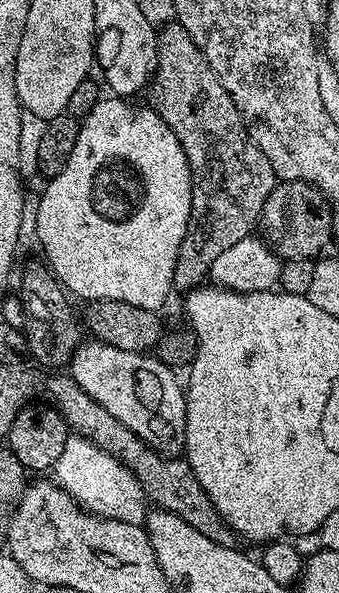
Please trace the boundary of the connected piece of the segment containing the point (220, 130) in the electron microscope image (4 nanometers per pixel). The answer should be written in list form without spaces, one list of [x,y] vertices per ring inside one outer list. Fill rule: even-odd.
[[[176,20],[165,23],[158,36],[158,68],[152,79],[153,90],[158,97],[157,109],[176,132],[184,148],[192,176],[190,222],[186,225],[184,240],[176,256],[173,285],[175,291],[189,292],[210,278],[212,263],[227,248],[232,248],[232,244],[251,237],[259,229],[264,200],[268,200],[268,192],[272,192],[276,184],[276,175],[272,164],[268,164],[268,156],[264,156],[264,152],[260,152],[258,145],[250,139],[232,96],[228,96],[224,84],[220,84],[204,52],[200,52],[192,36],[188,36],[188,32]]]

